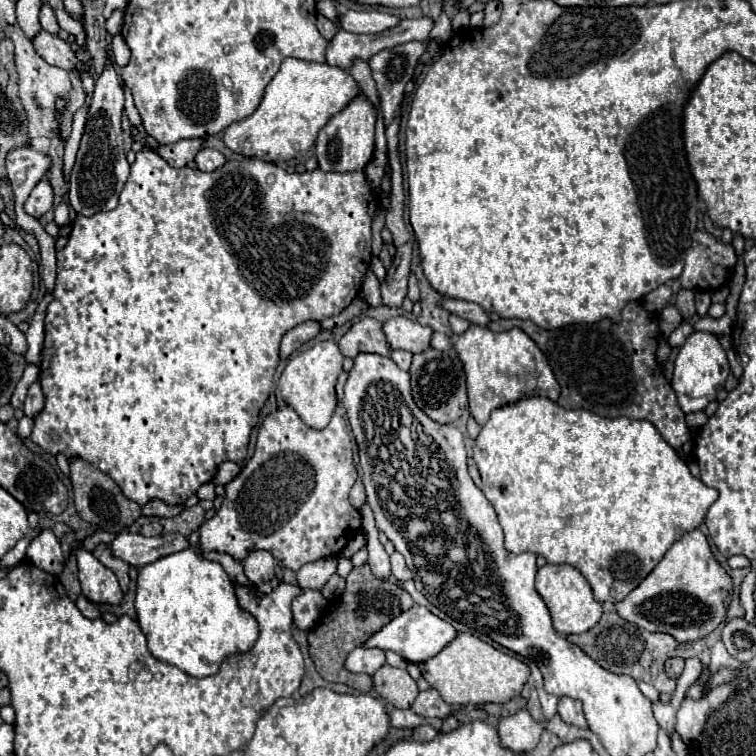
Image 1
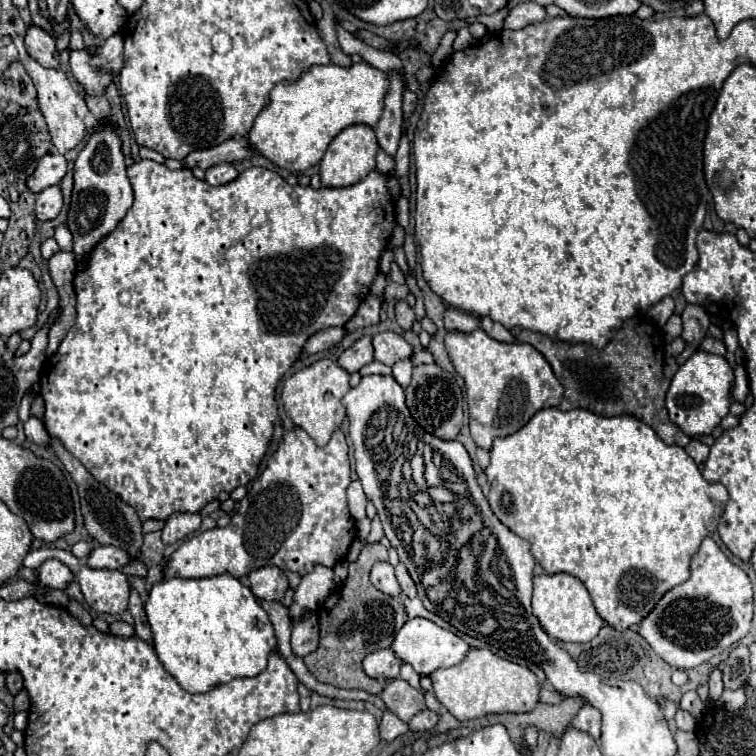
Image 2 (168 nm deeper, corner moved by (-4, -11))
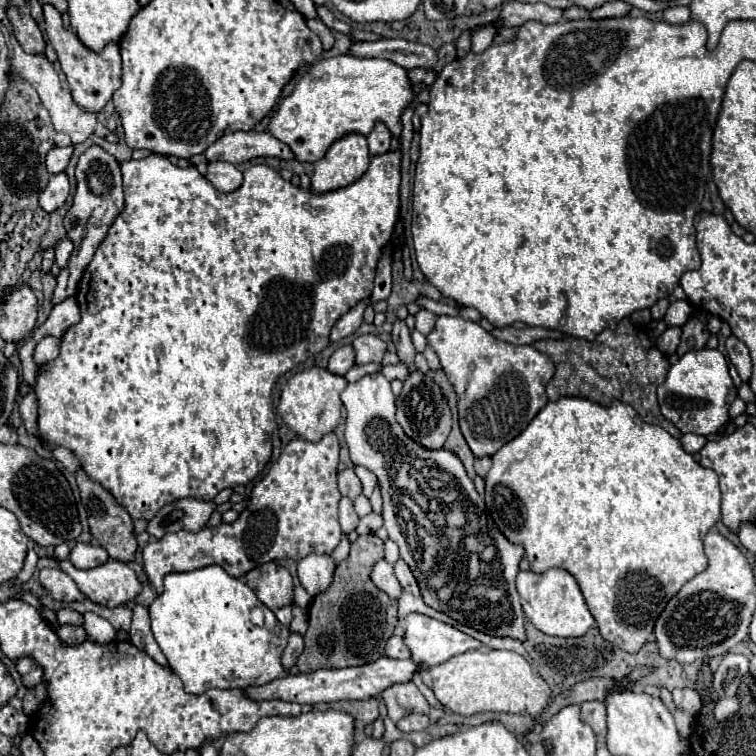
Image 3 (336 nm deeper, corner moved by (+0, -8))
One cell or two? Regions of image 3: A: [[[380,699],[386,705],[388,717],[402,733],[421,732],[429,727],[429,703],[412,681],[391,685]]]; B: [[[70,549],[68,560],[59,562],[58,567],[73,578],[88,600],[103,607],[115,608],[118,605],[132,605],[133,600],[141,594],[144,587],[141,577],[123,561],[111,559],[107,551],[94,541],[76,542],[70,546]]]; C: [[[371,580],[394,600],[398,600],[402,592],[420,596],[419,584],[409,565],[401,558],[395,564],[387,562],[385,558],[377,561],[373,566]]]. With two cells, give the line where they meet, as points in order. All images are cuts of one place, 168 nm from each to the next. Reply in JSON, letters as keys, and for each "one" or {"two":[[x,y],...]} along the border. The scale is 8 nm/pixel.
{"A":{"two":[[427,714],[410,712],[396,724]]},"B":{"two":[[109,557],[101,564],[84,569],[78,568],[67,560]]},"C":{"two":[[394,564],[393,571],[402,591]]}}

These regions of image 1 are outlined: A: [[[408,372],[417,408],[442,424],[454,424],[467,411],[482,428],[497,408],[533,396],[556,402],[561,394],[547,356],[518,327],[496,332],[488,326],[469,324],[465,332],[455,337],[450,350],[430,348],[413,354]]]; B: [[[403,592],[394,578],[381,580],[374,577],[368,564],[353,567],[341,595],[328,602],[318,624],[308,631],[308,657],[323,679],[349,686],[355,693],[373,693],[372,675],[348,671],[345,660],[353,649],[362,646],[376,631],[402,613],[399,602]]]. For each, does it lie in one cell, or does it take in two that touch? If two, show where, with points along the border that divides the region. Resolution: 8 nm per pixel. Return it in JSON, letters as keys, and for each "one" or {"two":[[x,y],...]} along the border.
{"A":{"two":[[453,347],[465,374],[467,410]]},"B":"one"}

